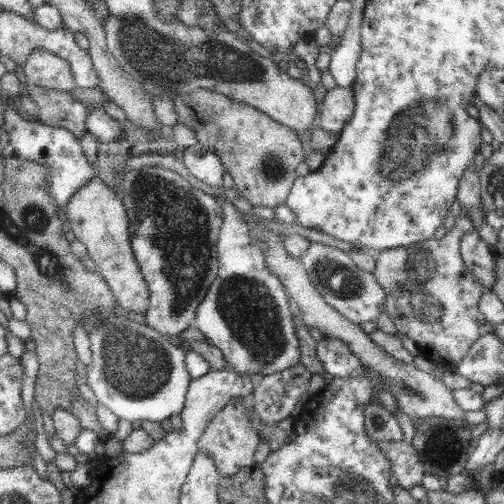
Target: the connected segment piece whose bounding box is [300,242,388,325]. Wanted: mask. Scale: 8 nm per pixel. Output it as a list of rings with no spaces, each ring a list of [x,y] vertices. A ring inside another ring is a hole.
[[[310,244],[308,251],[300,257],[306,273],[310,275],[312,285],[316,285],[318,292],[322,294],[326,303],[344,315],[349,321],[363,325],[377,320],[384,312],[386,289],[376,281],[373,272],[363,271],[356,266],[345,249],[332,248],[324,244]]]

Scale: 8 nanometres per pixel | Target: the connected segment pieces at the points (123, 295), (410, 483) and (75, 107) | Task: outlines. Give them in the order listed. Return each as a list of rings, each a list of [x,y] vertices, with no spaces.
[[[96,176],[74,194],[67,214],[71,230],[87,246],[88,254],[97,263],[97,270],[111,284],[119,304],[128,311],[147,314],[151,308],[151,287],[144,276],[132,245],[131,215],[122,194]]]
[[[380,441],[377,447],[390,459],[390,476],[395,476],[398,485],[410,490],[422,485],[424,464],[418,458],[416,448],[402,441]]]
[[[30,83],[23,88],[24,93],[30,95],[40,108],[38,122],[70,130],[80,140],[90,133],[87,126],[88,106],[77,100],[71,91],[58,91]]]

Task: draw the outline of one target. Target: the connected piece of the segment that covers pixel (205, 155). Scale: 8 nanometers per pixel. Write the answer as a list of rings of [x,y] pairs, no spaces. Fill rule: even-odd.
[[[200,144],[187,148],[182,160],[196,179],[210,186],[223,185],[224,168],[220,158]]]

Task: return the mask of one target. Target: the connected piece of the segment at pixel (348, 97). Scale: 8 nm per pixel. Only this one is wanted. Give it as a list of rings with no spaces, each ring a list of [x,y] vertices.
[[[336,86],[327,92],[324,102],[320,104],[316,126],[339,135],[353,116],[355,103],[352,89]]]

